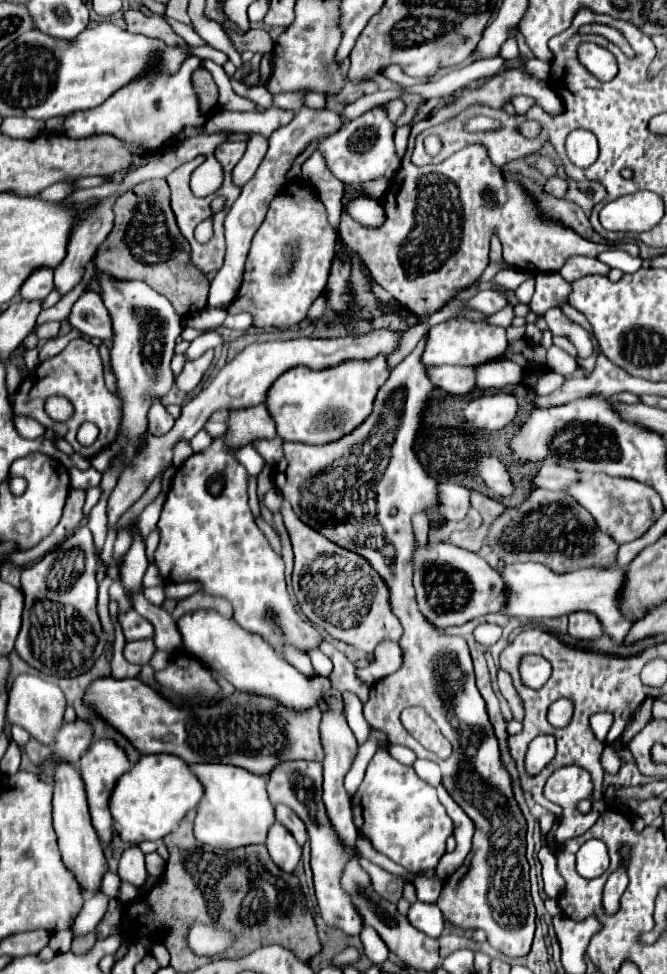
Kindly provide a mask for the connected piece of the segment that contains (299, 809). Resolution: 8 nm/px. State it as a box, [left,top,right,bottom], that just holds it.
[267,761,363,935]

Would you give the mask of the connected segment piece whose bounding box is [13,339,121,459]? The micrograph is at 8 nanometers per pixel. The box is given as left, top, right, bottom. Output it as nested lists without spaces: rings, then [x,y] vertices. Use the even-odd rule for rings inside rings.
[[[85,339],[71,341],[59,355],[43,361],[35,371],[31,371],[19,385],[13,407],[15,407],[17,415],[25,415],[35,421],[41,421],[43,427],[55,429],[57,435],[59,435],[59,431],[65,431],[63,439],[75,449],[75,453],[79,453],[85,459],[91,459],[97,451],[101,451],[105,447],[105,443],[113,443],[119,433],[119,423],[121,423],[121,403],[119,403],[117,395],[109,393],[105,387],[104,369],[101,365],[99,349],[91,341],[85,341]],[[51,395],[65,395],[73,403],[75,415],[69,421],[57,423],[57,421],[49,419],[49,415],[43,409],[43,403]],[[85,421],[91,421],[99,427],[99,437],[89,447],[83,447],[77,441],[77,431]]]

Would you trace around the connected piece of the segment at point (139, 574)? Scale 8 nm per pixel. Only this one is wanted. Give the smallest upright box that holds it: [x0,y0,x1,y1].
[121,529,149,591]

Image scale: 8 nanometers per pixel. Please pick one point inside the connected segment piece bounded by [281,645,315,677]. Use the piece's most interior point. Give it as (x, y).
(300, 659)

